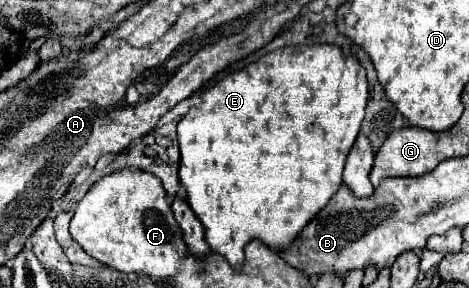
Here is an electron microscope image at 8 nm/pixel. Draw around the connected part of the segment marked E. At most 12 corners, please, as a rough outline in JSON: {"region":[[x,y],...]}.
{"region":[[333,44],[201,94],[179,178],[233,268],[341,186],[369,84]]}

